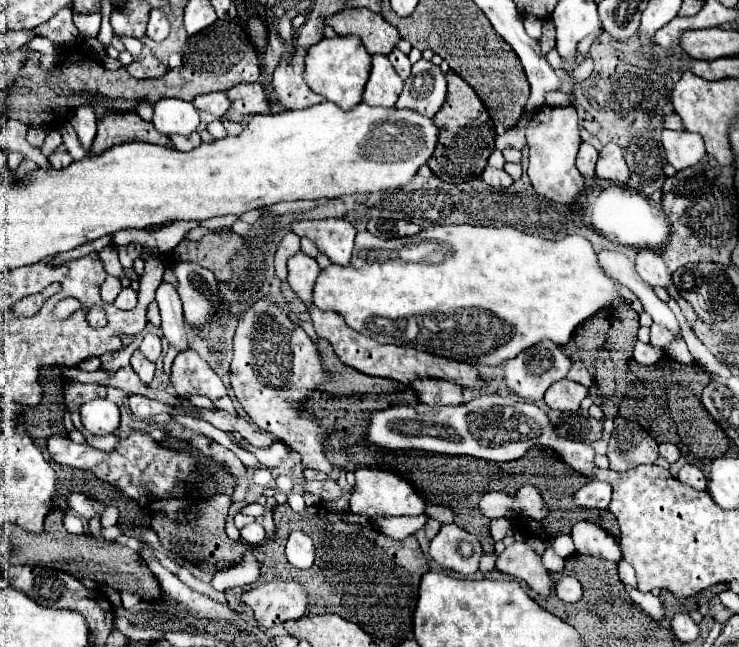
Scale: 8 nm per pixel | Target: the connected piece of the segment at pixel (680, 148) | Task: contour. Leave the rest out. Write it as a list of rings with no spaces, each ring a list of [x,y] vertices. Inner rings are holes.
[[[664,130],[662,132],[662,146],[666,150],[668,162],[676,170],[690,168],[698,164],[706,156],[704,140],[700,134],[692,132],[674,132],[674,130]]]

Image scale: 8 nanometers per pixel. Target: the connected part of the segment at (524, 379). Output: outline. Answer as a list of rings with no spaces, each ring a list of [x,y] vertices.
[[[546,340],[546,342],[534,344],[532,348],[520,352],[516,358],[506,360],[504,362],[504,382],[506,382],[506,388],[510,392],[514,392],[516,396],[520,396],[524,400],[538,402],[544,398],[544,392],[546,392],[546,388],[550,388],[550,384],[566,378],[570,364],[572,364],[570,358],[564,356],[556,344]]]

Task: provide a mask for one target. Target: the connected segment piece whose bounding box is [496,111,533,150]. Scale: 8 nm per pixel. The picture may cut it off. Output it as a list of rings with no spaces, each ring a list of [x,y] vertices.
[[[526,112],[510,132],[504,132],[502,136],[498,136],[498,138],[496,138],[496,148],[498,148],[498,150],[504,150],[504,148],[524,150],[524,148],[526,148],[526,128],[528,128],[532,116],[532,112]]]

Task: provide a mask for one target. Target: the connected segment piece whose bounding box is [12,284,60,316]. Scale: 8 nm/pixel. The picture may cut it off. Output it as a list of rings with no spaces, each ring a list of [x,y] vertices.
[[[50,284],[46,290],[42,290],[40,294],[32,294],[28,298],[22,298],[20,302],[16,302],[16,306],[12,308],[16,314],[24,314],[24,316],[32,316],[40,310],[40,306],[44,304],[46,298],[50,298],[52,294],[56,294],[60,290],[60,284]]]

